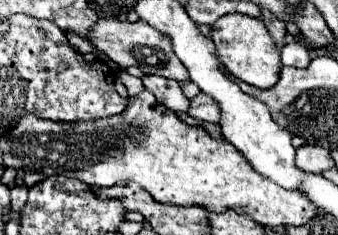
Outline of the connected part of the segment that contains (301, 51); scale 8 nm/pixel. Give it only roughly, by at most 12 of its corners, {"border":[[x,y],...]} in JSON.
{"border":[[293,42],[281,48],[283,66],[307,68],[307,46]]}

